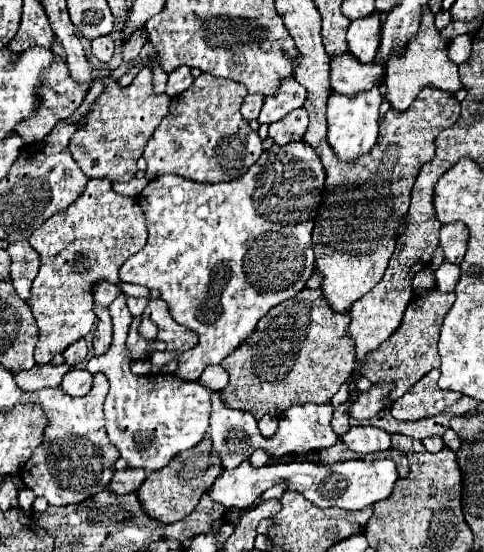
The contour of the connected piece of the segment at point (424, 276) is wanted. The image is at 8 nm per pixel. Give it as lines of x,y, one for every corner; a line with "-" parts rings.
426,267
422,269
414,279
412,279
412,289
414,293
422,293
422,291
428,291
434,287
434,273

